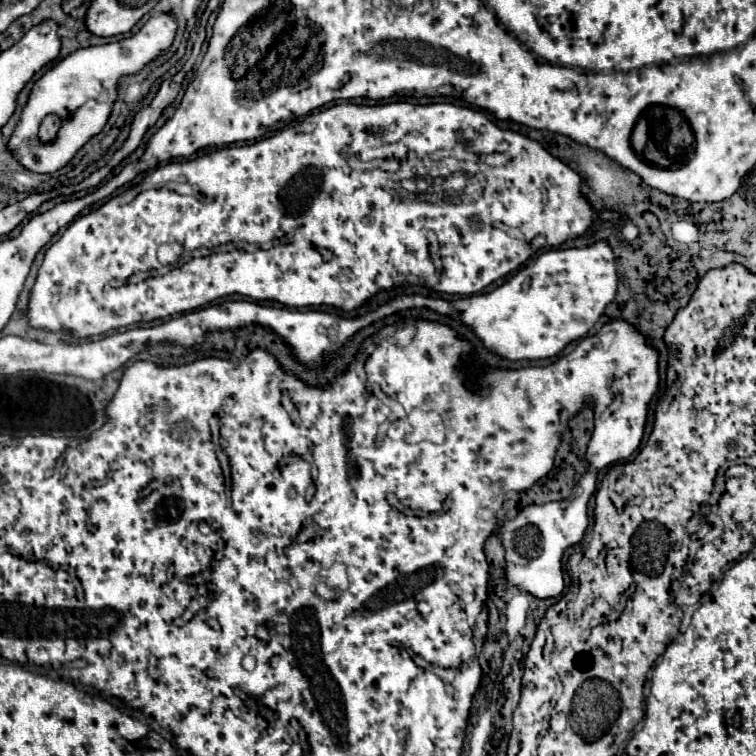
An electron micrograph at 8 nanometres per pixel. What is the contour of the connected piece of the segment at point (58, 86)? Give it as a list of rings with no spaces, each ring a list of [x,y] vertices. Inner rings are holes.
[[[154,13],[134,37],[100,47],[84,47],[78,49],[78,53],[74,51],[60,59],[34,83],[20,121],[6,143],[6,151],[14,155],[24,169],[34,173],[56,173],[64,169],[74,155],[104,129],[112,113],[112,105],[118,99],[122,77],[134,75],[150,61],[162,57],[172,47],[176,31],[178,19],[172,13]],[[46,113],[68,117],[68,121],[64,121],[64,129],[60,129],[60,137],[52,145],[40,145],[40,141],[36,141],[36,129]]]

